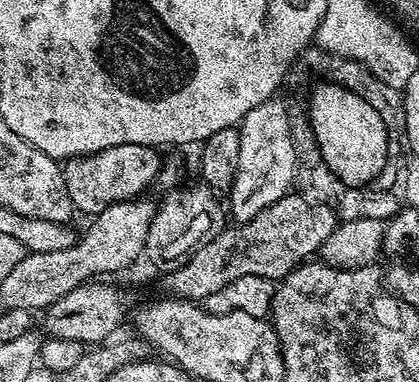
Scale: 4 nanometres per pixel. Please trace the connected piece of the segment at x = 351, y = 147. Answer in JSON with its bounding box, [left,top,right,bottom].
[310,80,388,187]

